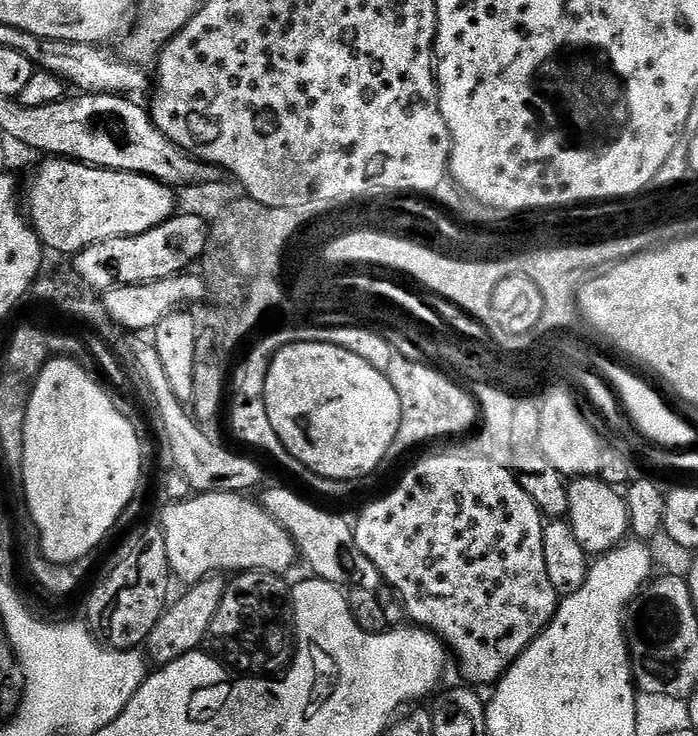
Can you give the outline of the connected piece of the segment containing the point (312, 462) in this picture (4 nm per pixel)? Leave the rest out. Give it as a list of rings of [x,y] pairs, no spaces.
[[[300,340],[296,344],[286,345],[282,351],[267,361],[264,373],[264,401],[266,402],[266,414],[270,414],[270,426],[274,426],[274,434],[278,434],[282,446],[286,446],[288,453],[294,458],[298,458],[298,462],[302,462],[302,466],[306,466],[311,472],[322,478],[360,482],[363,481],[363,476],[370,475],[383,460],[389,459],[388,451],[390,446],[394,446],[394,438],[398,434],[398,426],[402,422],[402,402],[398,398],[394,386],[390,386],[390,382],[385,378],[383,372],[378,371],[375,363],[369,360],[367,355],[360,353],[359,356],[358,353],[352,351],[351,347],[330,346],[326,342],[317,340]]]

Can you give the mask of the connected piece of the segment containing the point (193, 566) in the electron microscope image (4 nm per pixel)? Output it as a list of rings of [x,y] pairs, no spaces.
[[[202,492],[192,494],[186,500],[165,503],[162,527],[166,538],[166,554],[171,575],[184,580],[185,585],[196,584],[199,580],[213,574],[228,572],[272,572],[284,571],[298,560],[298,549],[287,532],[266,509],[254,499],[238,492]]]

